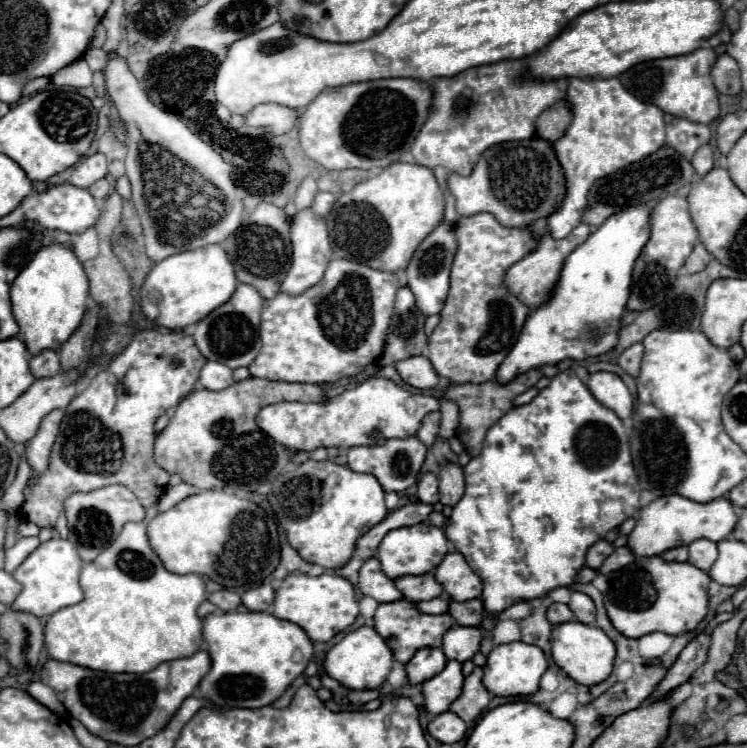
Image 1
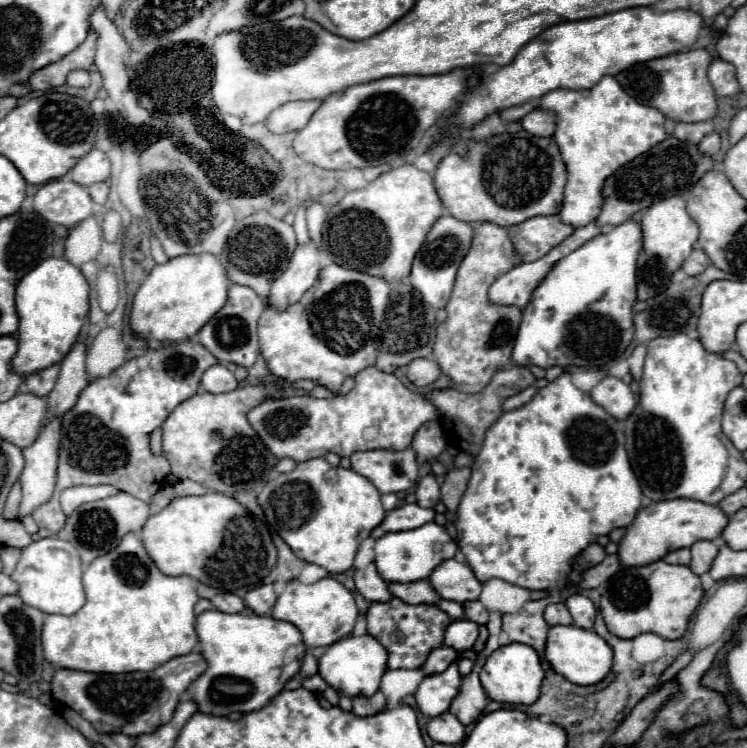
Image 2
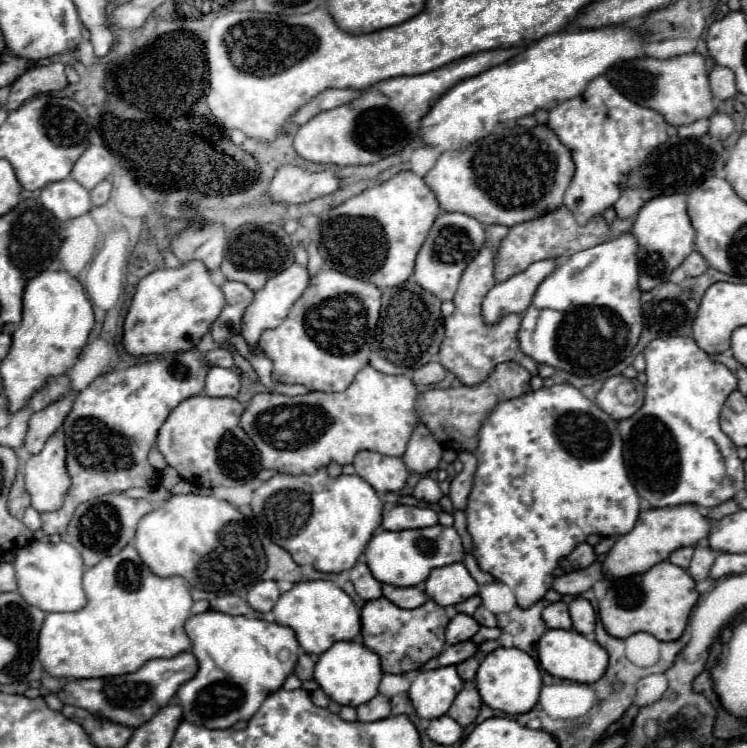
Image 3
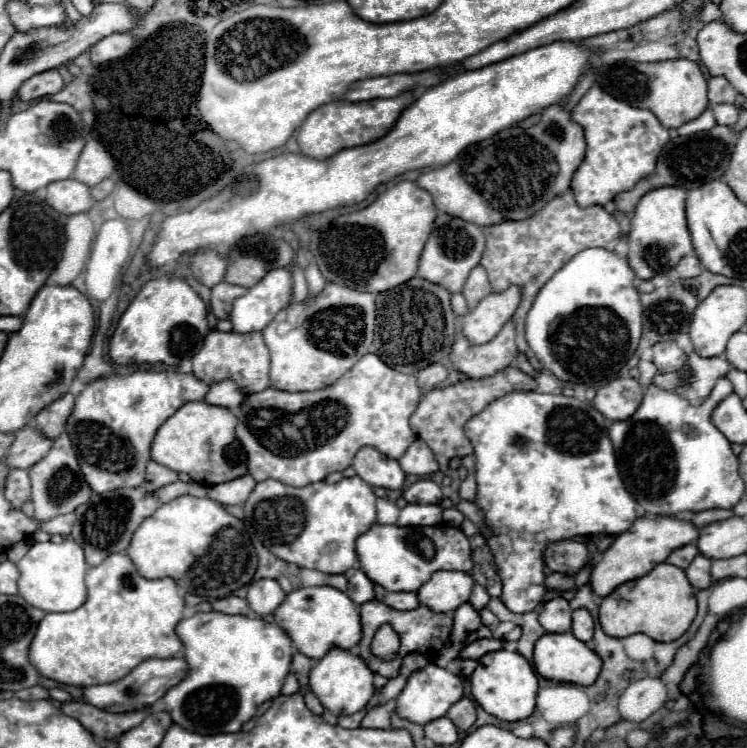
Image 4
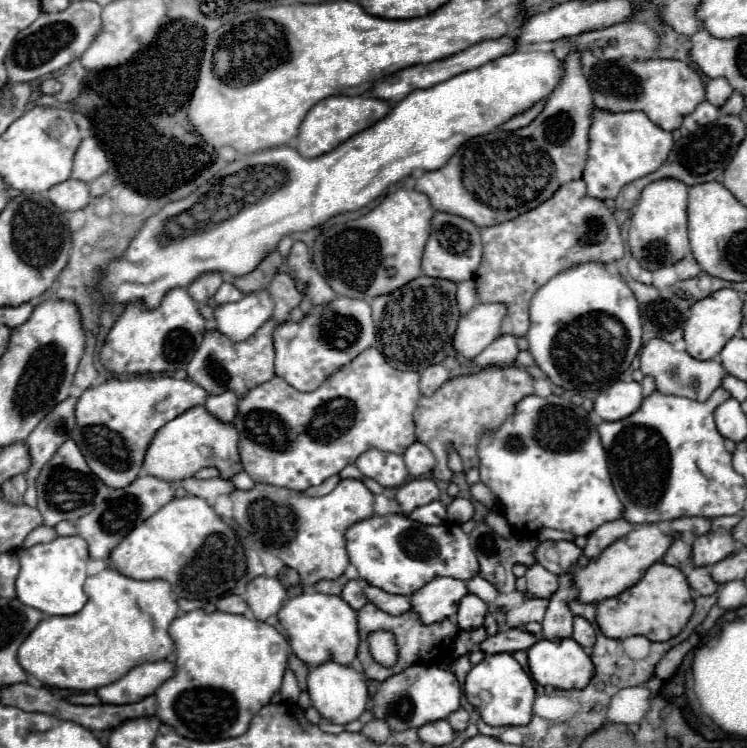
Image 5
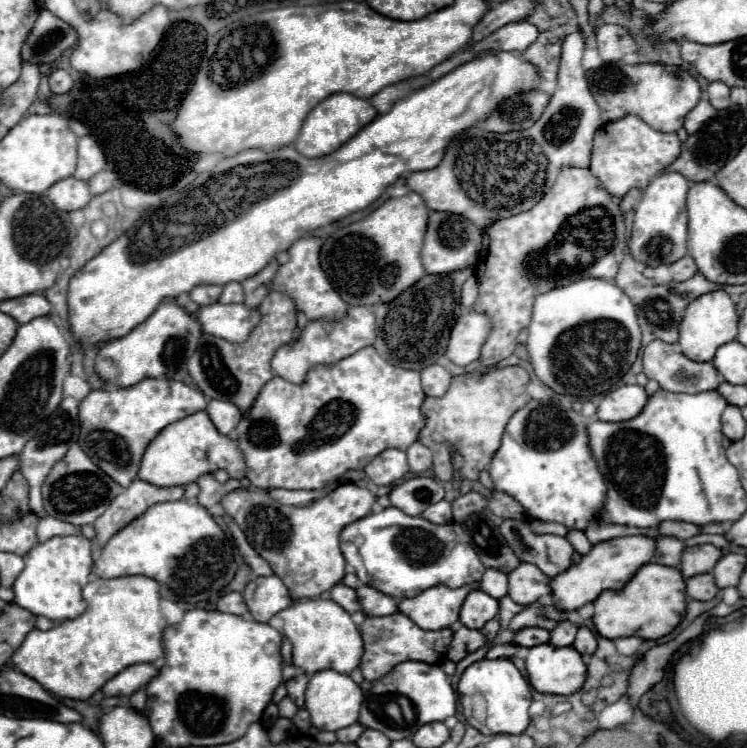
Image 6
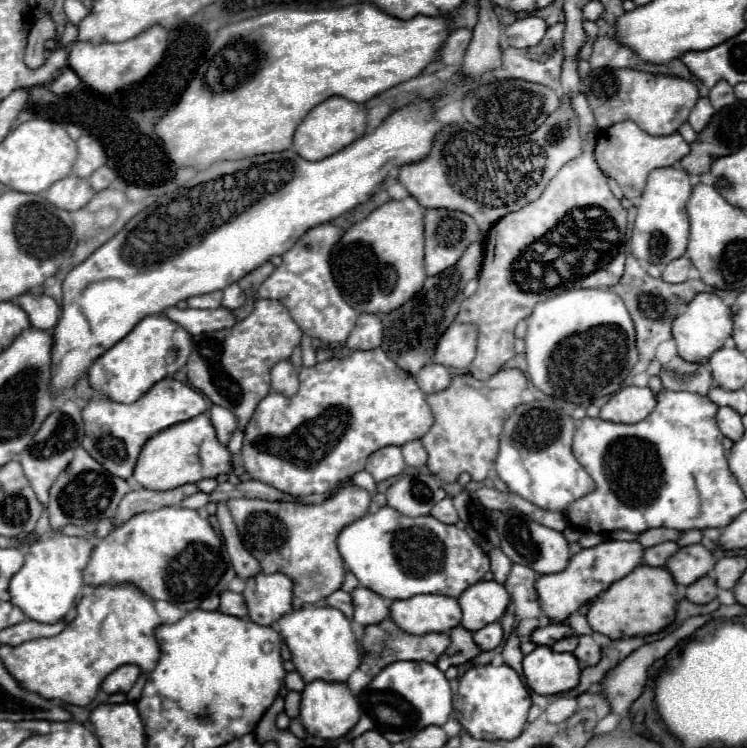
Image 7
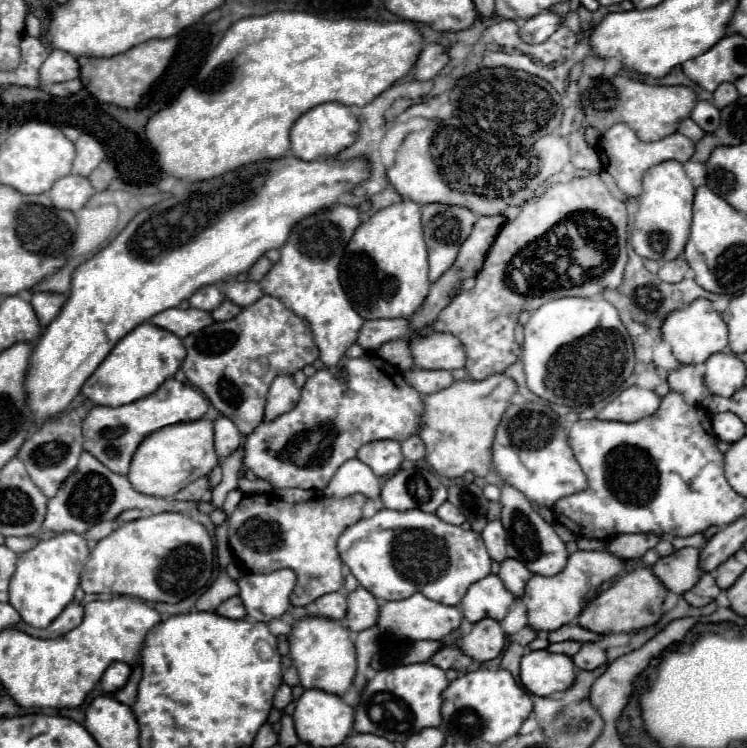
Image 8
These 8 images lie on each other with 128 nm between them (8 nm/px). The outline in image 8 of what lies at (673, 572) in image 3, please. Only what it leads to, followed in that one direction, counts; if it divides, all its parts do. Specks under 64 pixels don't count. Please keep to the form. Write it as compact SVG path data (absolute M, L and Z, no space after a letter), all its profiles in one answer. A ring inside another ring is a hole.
M640 566L614 582L606 592L602 592L582 614L580 626L592 630L596 634L620 634L620 632L634 632L646 626L656 624L662 618L662 602L668 590L662 582L654 576L652 568Z

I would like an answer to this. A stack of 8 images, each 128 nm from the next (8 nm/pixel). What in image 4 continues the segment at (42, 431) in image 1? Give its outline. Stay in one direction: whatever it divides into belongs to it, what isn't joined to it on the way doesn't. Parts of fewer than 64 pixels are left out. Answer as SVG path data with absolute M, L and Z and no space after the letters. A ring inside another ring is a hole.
M60 434L50 452L40 460L36 462L30 470L30 482L32 482L32 504L34 504L34 518L38 522L44 522L44 520L50 520L58 514L68 514L72 510L76 510L80 504L84 504L92 492L90 492L90 486L86 484L80 468L78 468L78 462L76 462L76 456L74 456L74 448L70 444L70 438L66 434Z

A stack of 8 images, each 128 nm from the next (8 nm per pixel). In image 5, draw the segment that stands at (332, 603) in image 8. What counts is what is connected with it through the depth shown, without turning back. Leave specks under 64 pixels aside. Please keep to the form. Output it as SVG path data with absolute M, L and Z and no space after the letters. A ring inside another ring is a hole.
M350 580L350 582L344 586L342 598L344 598L354 610L360 610L360 608L368 602L366 596L364 596L364 592L362 592L362 584L360 584L358 580Z

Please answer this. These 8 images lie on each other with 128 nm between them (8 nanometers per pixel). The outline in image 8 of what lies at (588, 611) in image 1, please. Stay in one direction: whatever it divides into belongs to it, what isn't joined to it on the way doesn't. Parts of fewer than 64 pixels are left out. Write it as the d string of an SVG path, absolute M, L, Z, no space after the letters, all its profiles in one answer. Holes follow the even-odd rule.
M584 642L582 648L572 656L572 660L582 670L594 670L606 662L606 652L594 642Z

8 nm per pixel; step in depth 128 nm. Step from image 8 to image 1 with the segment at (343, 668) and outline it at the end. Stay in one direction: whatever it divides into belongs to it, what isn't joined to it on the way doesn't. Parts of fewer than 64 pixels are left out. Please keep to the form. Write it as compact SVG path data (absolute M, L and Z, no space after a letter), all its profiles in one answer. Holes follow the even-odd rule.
M290 574L282 580L282 586L276 590L272 614L304 628L312 642L328 642L332 636L342 632L356 620L358 602L354 586L338 574Z

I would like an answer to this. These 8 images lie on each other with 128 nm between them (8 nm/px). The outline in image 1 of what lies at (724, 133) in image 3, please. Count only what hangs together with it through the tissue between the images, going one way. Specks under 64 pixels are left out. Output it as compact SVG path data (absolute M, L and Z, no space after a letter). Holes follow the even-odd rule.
M706 144L706 146L702 146L696 154L694 154L694 158L690 160L692 162L692 168L694 168L694 172L698 174L698 176L704 176L704 174L708 174L712 168L714 168L714 158L712 158L712 148Z

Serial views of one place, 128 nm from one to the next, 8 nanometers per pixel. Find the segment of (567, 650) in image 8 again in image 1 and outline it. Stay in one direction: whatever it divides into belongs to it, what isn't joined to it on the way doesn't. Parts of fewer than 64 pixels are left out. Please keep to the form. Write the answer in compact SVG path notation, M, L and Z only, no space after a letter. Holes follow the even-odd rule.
M550 604L548 608L548 620L552 624L562 624L574 620L574 612L566 604Z

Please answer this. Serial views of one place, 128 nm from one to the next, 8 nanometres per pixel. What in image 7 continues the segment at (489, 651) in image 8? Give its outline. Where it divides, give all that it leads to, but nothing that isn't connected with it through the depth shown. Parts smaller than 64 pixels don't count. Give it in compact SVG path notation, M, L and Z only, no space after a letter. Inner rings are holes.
M492 622L484 628L480 628L478 632L474 632L474 642L482 650L494 650L502 642L502 626L498 622Z

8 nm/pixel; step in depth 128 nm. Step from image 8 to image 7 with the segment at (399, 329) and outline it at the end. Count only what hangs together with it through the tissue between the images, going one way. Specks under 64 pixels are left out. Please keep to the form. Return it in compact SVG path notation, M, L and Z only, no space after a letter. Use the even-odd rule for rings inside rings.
M360 314L354 330L346 340L346 348L350 350L372 350L382 342L382 322L376 314Z

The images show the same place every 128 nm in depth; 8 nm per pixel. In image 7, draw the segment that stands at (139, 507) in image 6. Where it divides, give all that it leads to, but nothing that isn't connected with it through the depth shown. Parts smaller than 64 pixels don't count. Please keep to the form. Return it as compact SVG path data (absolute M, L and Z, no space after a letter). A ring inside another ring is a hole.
M184 484L184 486L178 486L174 490L166 490L166 492L136 488L122 498L122 502L118 504L118 510L112 516L112 520L114 520L114 524L124 524L126 520L130 520L132 516L136 516L140 512L158 510L158 508L164 508L164 506L176 506L186 496L192 496L196 492L198 492L196 484Z

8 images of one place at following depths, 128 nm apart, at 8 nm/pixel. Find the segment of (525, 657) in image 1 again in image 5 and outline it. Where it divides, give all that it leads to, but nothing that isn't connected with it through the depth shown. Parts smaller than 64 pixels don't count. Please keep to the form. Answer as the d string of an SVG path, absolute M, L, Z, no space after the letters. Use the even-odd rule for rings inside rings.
M492 654L486 656L480 664L476 664L464 684L464 692L468 702L480 712L486 724L490 726L522 726L532 718L532 704L536 698L534 680L512 654Z

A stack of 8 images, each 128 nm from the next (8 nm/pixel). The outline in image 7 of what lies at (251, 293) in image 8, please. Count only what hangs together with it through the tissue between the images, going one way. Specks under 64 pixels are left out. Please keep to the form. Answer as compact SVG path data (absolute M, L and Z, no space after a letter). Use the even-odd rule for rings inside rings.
M230 284L226 290L224 290L224 300L222 300L222 306L224 308L240 308L242 304L246 302L246 294L240 290L238 284Z

